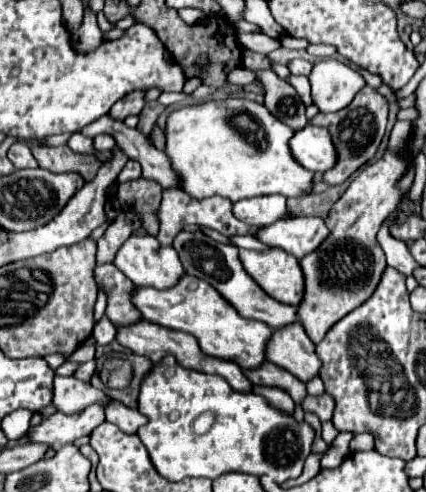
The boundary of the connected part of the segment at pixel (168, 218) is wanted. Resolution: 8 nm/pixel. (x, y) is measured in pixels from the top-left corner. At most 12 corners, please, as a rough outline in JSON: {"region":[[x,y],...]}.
{"region":[[163,191],[157,239],[169,245],[187,225],[227,237],[251,235],[225,197],[193,199]]}

